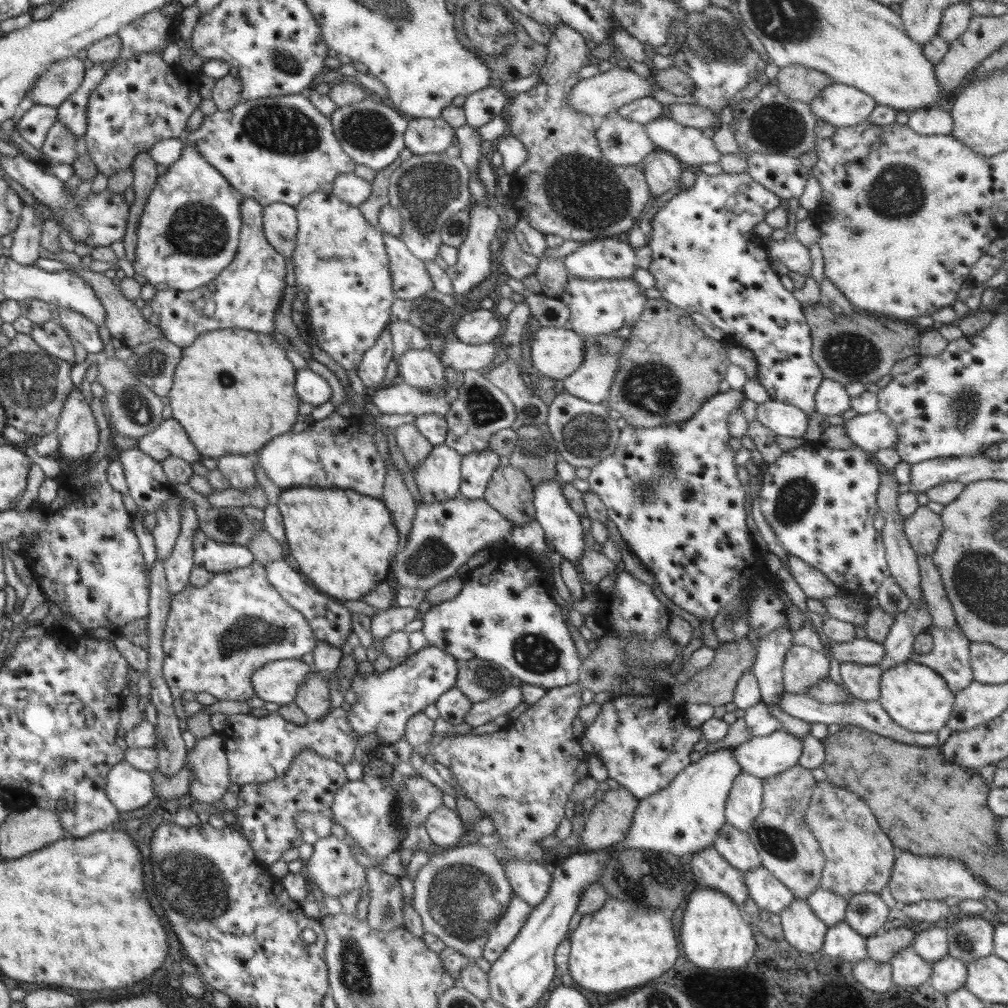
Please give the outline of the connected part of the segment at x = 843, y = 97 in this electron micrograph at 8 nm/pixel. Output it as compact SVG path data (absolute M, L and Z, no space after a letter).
M832 83L830 86L826 86L810 104L810 110L812 114L816 116L817 120L822 122L828 122L830 126L834 128L846 128L861 124L862 122L869 121L871 113L877 103L868 94L854 88L854 86L848 86L840 83Z

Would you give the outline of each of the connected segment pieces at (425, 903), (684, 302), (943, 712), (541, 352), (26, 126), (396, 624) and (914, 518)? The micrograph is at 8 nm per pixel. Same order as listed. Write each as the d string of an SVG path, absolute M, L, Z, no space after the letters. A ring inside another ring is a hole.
M474 843L457 847L447 847L440 854L431 854L428 864L420 867L414 878L413 907L421 916L425 932L434 934L444 942L445 946L454 948L470 960L483 957L483 950L490 933L503 917L507 906L510 906L512 887L506 878L503 866L492 854L493 848Z
M696 170L697 181L689 188L682 188L680 192L675 195L671 201L668 201L661 209L654 214L650 219L650 226L652 226L652 236L650 236L650 242L647 246L652 250L652 260L648 267L648 270L655 278L656 290L659 290L662 294L662 299L667 300L670 304L685 310L686 312L700 313L710 319L710 322L717 326L725 334L726 339L735 345L739 345L742 348L747 348L756 357L758 363L758 375L757 378L764 386L764 388L770 394L772 400L780 402L790 403L797 406L800 410L803 410L809 417L812 416L815 411L815 394L818 387L822 383L823 375L817 362L811 355L812 348L812 335L810 327L808 326L805 314L803 313L803 307L800 302L792 295L792 292L788 291L780 281L780 275L776 273L771 264L771 260L767 255L766 249L764 249L764 240L759 238L754 232L754 226L760 224L766 218L768 212L778 208L782 198L778 198L778 195L770 192L762 183L758 183L750 177L746 172L738 174L718 174L718 176L708 176L703 174L699 170Z
M908 660L882 673L879 701L881 708L899 726L912 732L937 732L946 726L955 706L955 694L948 688L944 678L929 666Z
M542 326L530 346L533 369L554 381L576 373L585 355L582 336L567 326Z
M34 105L16 119L18 134L36 149L42 147L50 128L57 122L57 109Z
M393 606L380 611L371 618L371 633L378 641L388 638L392 633L404 631L410 621L419 618L418 608L400 608Z
M926 505L919 506L903 522L903 529L911 547L918 555L934 554L942 529L941 514Z

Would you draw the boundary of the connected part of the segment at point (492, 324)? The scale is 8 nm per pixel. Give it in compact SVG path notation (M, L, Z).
M477 309L457 320L453 337L466 344L479 345L498 341L501 317L490 309Z

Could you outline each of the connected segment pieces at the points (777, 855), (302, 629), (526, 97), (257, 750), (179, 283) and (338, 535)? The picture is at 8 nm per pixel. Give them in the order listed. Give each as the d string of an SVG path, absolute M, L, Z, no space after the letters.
M799 764L763 778L762 810L747 832L760 856L761 866L786 885L796 899L805 899L819 887L826 863L819 842L805 823L815 783L813 772Z
M259 562L236 568L228 573L213 574L202 587L188 584L184 591L171 597L170 612L162 638L164 650L163 677L173 700L184 692L208 692L218 700L243 702L256 698L251 683L253 672L268 662L300 659L316 648L318 640L304 616L288 605L270 585L266 569Z
M564 23L554 26L552 30L552 38L545 44L549 50L548 58L537 72L540 79L536 86L509 99L500 114L507 125L506 135L520 140L528 155L525 165L512 176L513 188L507 197L518 218L527 220L532 228L544 235L556 234L564 241L574 240L580 244L609 237L624 238L637 225L644 206L650 202L648 183L642 169L610 164L599 148L592 117L578 114L568 106L571 87L581 79L577 72L590 64L592 54L586 46L586 39L577 30Z
M342 708L331 709L324 720L310 721L304 726L287 722L278 712L252 712L226 715L224 753L229 764L229 779L232 784L265 783L284 776L292 759L302 750L308 749L324 758L346 764L354 759L354 748L360 736L350 727L347 712Z
M184 146L181 155L163 176L156 178L136 228L135 259L131 264L135 273L144 276L156 290L189 291L211 284L232 262L239 246L243 196L192 146Z
M304 486L284 489L280 493L277 507L283 516L290 556L296 560L300 574L307 575L320 593L339 602L361 600L384 580L390 580L395 588L428 591L454 576L474 554L490 549L494 544L506 542L511 526L514 525L483 498L474 500L458 495L450 500L420 503L410 536L400 543L396 525L384 501L352 489Z

